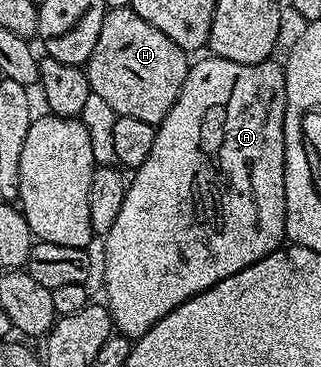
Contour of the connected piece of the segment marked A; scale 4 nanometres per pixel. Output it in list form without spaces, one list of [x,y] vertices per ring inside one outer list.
[[[208,55],[207,60],[199,60],[190,65],[187,77],[181,86],[181,94],[177,94],[177,102],[165,114],[159,123],[153,138],[153,150],[149,150],[149,158],[134,169],[130,177],[125,202],[121,202],[121,211],[113,221],[113,230],[109,230],[103,244],[103,280],[107,283],[107,300],[105,306],[111,312],[111,323],[114,331],[127,336],[132,342],[144,336],[156,322],[165,318],[181,302],[217,286],[221,278],[229,278],[245,266],[253,266],[253,262],[261,262],[269,254],[273,254],[284,243],[287,234],[287,211],[285,210],[285,74],[284,65],[278,59],[262,60],[256,64],[229,62],[220,56]]]

